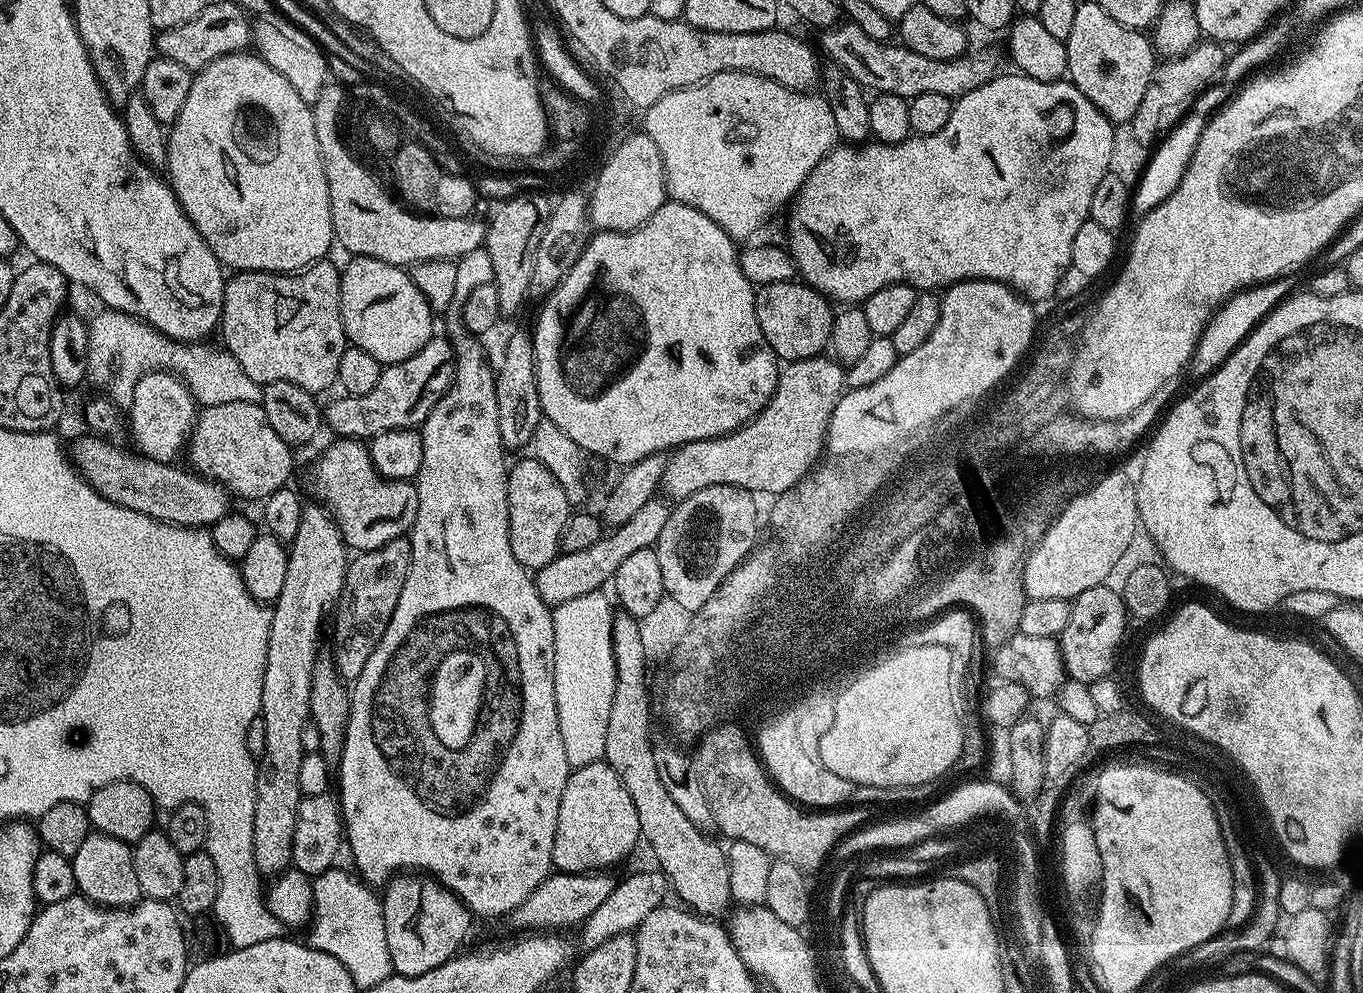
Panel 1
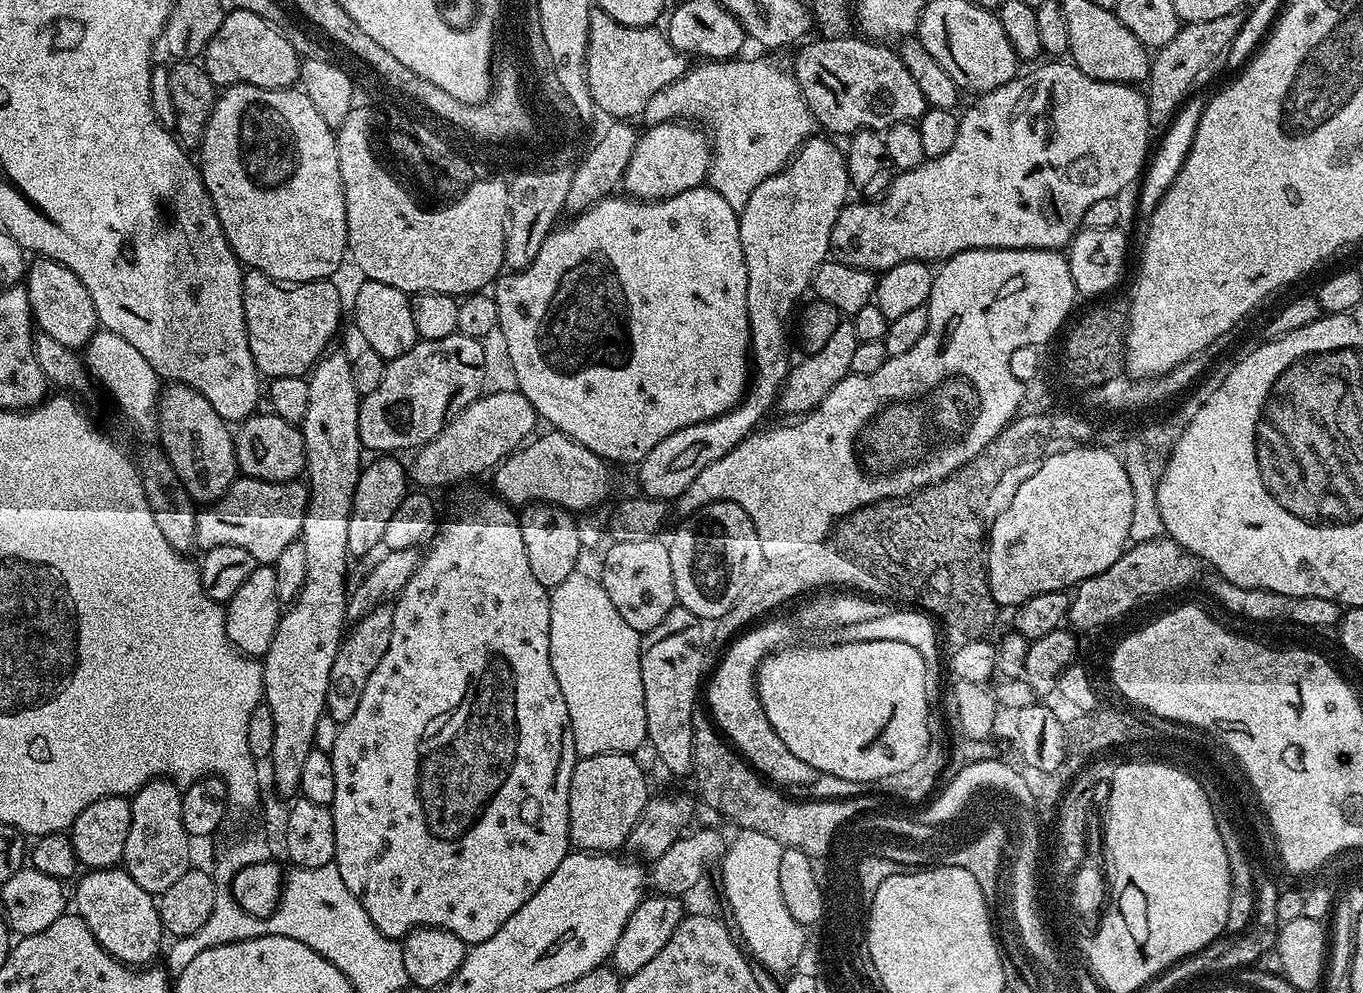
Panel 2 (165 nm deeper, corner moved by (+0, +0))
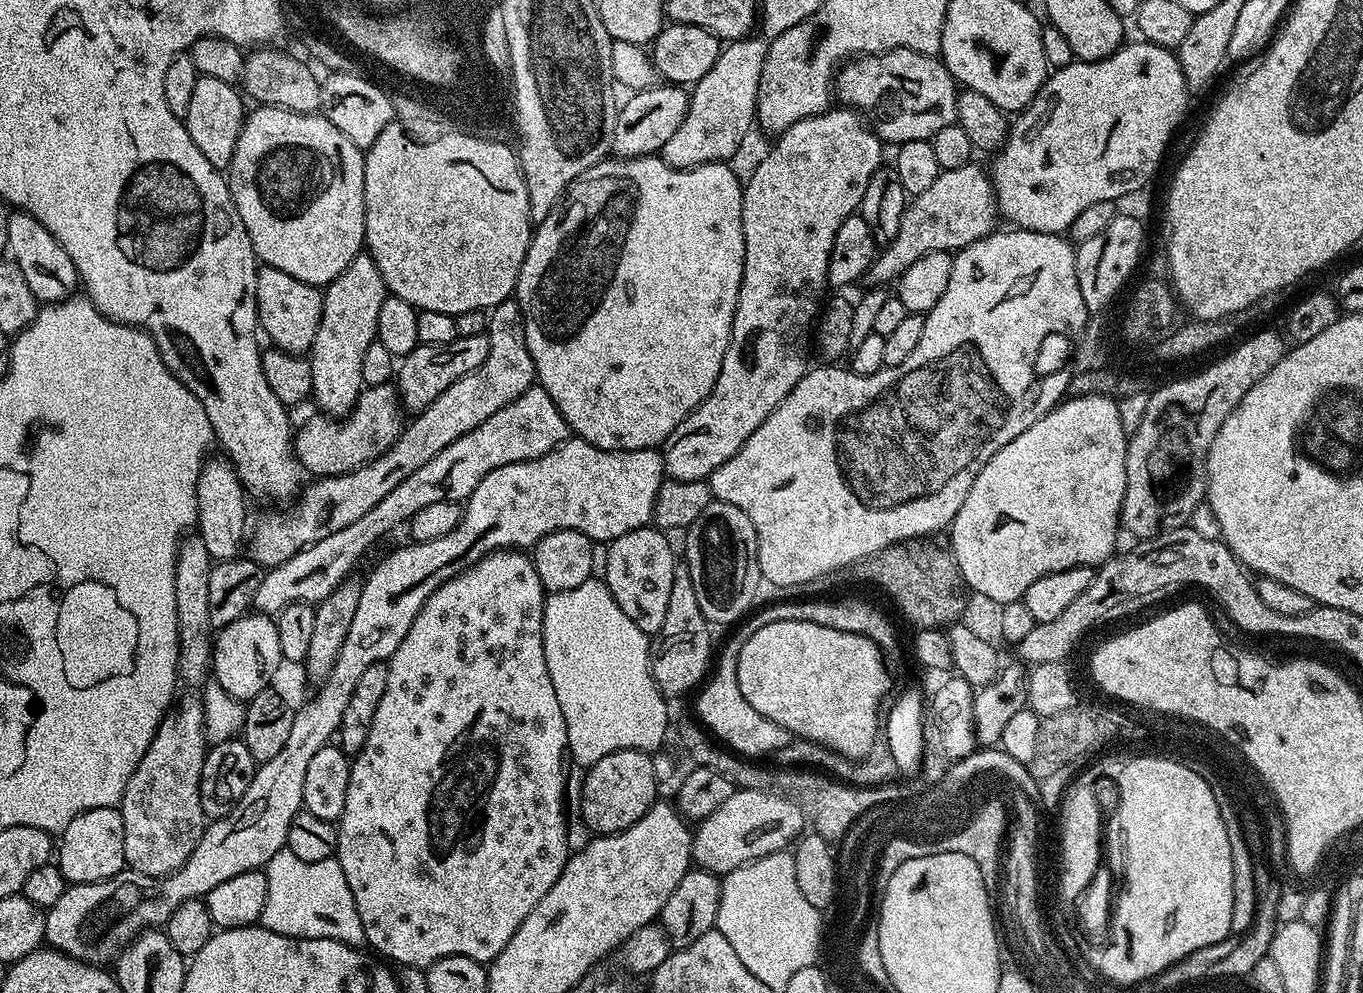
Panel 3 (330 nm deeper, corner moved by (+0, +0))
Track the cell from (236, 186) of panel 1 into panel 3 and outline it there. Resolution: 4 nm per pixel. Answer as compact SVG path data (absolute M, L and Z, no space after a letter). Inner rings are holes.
M261 105L255 107L254 112L249 111L247 113L246 119L244 121L244 128L240 131L240 137L238 138L238 142L236 143L235 154L232 156L232 162L230 165L230 173L232 172L232 176L230 175L230 187L232 189L232 201L236 203L236 209L238 210L238 214L242 218L242 222L246 226L246 230L250 234L250 242L254 246L254 250L256 251L256 259L259 261L261 265L267 266L269 268L277 268L278 270L282 270L282 274L290 274L290 278L298 278L302 282L306 282L307 284L311 284L313 286L327 286L332 283L334 278L338 278L342 273L346 270L346 266L350 266L350 262L354 262L354 258L356 256L361 255L362 249L365 247L364 243L364 202L365 202L365 166L364 166L364 152L363 149L354 146L354 142L350 141L350 138L347 138L346 134L342 134L340 130L329 119L321 113L310 113L310 114L300 114L294 111L287 110L285 108L278 108L269 105Z

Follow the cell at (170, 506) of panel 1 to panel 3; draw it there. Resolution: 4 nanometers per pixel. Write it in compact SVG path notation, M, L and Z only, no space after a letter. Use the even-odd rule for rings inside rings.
M515 298L503 300L487 313L488 356L472 372L458 378L434 403L429 404L408 429L401 431L394 443L371 464L363 464L341 476L321 476L307 485L308 497L289 512L264 512L255 520L246 540L246 552L255 564L267 570L286 562L316 540L358 522L366 510L374 510L398 482L406 482L418 466L426 466L434 454L438 454L450 442L462 438L474 430L486 418L498 414L510 402L514 402L536 380L536 367L526 346L524 315Z

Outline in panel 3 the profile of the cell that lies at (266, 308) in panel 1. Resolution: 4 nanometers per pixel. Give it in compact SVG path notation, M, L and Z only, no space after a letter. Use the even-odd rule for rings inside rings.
M264 266L259 269L256 283L258 324L263 335L265 332L272 339L271 343L282 351L304 354L311 349L318 334L323 305L324 298L319 287L290 278L290 274L282 274L282 270L277 268Z

